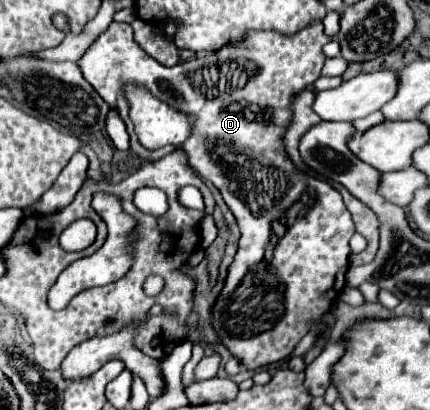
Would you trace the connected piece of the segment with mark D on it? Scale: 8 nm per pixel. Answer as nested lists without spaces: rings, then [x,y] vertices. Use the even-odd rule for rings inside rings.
[[[111,23],[109,29],[79,59],[79,67],[85,79],[103,97],[103,101],[119,113],[119,117],[127,125],[131,151],[143,155],[145,159],[161,159],[171,153],[173,147],[161,147],[159,151],[143,149],[127,113],[127,101],[121,93],[123,83],[145,83],[153,95],[157,95],[171,107],[179,107],[181,111],[197,115],[193,133],[183,143],[183,149],[189,155],[189,163],[199,171],[199,175],[203,179],[209,179],[219,189],[241,231],[239,251],[229,267],[225,285],[215,305],[211,307],[211,327],[217,333],[219,341],[227,347],[227,351],[237,357],[249,371],[285,359],[299,343],[299,339],[309,331],[311,323],[317,321],[333,305],[335,297],[345,287],[345,271],[349,265],[347,259],[351,253],[349,239],[355,233],[351,213],[347,211],[339,191],[335,191],[329,183],[307,177],[299,173],[289,159],[285,161],[287,155],[283,153],[283,147],[279,143],[279,135],[283,135],[283,123],[287,123],[287,103],[291,103],[291,91],[301,91],[305,85],[313,83],[319,77],[325,61],[321,47],[327,41],[329,37],[323,35],[321,23],[313,23],[293,37],[277,35],[273,31],[255,31],[247,35],[243,43],[223,47],[223,51],[209,53],[203,59],[165,67],[137,45],[129,23]]]

